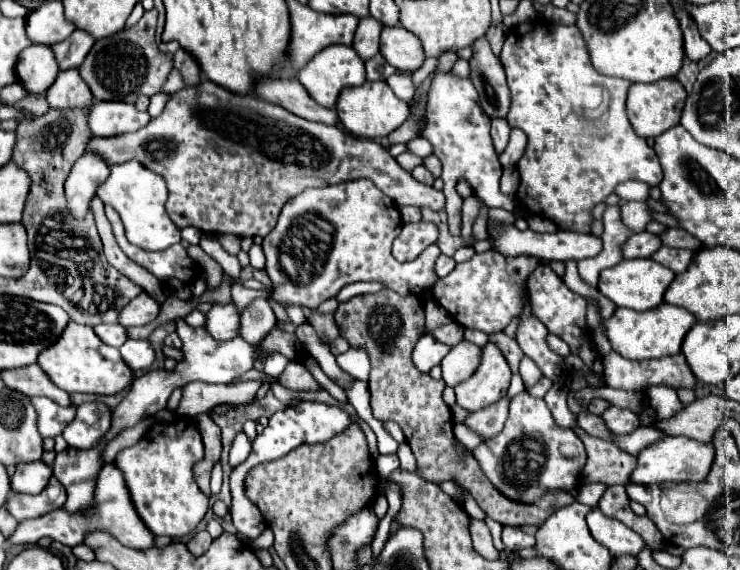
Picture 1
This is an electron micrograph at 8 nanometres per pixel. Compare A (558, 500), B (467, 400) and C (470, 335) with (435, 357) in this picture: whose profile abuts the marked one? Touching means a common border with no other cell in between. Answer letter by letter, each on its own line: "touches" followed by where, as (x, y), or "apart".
A: touches (412, 359)
B: apart
C: apart

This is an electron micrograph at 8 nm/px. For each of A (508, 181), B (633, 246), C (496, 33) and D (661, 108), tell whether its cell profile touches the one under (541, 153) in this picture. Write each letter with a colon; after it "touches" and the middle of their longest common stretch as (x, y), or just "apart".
A: touches (519, 180)
B: apart
C: touches (503, 44)
D: touches (629, 118)

